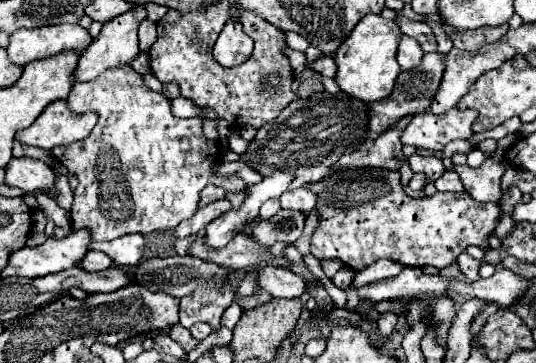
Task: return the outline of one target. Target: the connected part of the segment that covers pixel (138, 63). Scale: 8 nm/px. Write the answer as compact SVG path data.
M140 52L140 54L136 56L136 60L132 62L132 68L134 68L138 74L148 74L148 72L150 72L150 58L148 58L148 54Z

